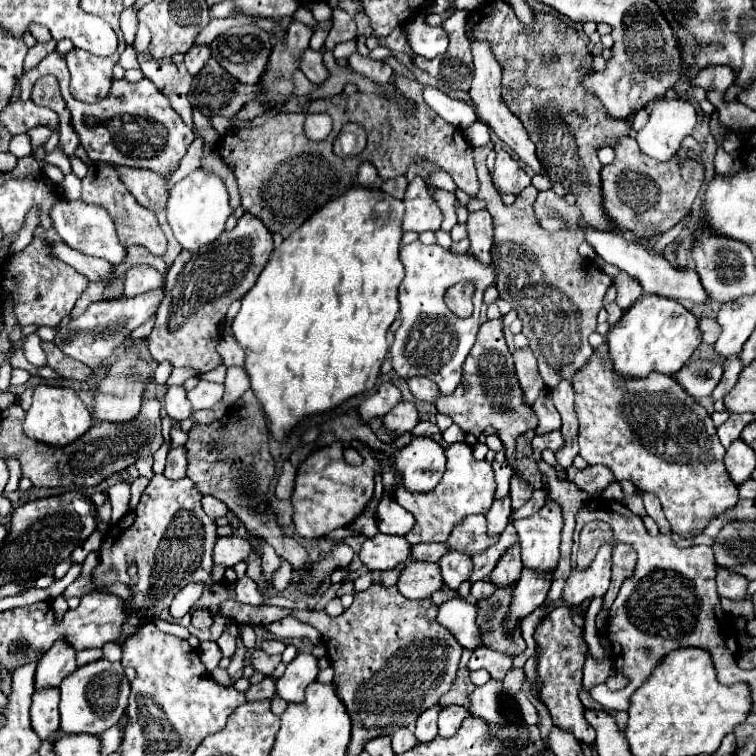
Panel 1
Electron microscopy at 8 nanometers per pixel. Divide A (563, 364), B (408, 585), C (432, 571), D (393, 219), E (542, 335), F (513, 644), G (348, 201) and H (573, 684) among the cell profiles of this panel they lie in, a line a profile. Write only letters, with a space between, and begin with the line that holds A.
A E
B C
D G
F
H

